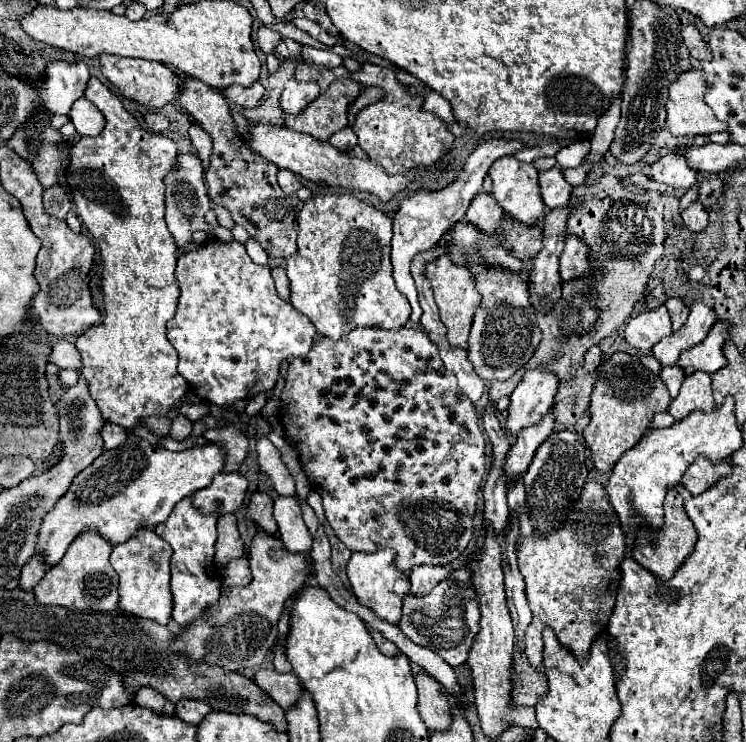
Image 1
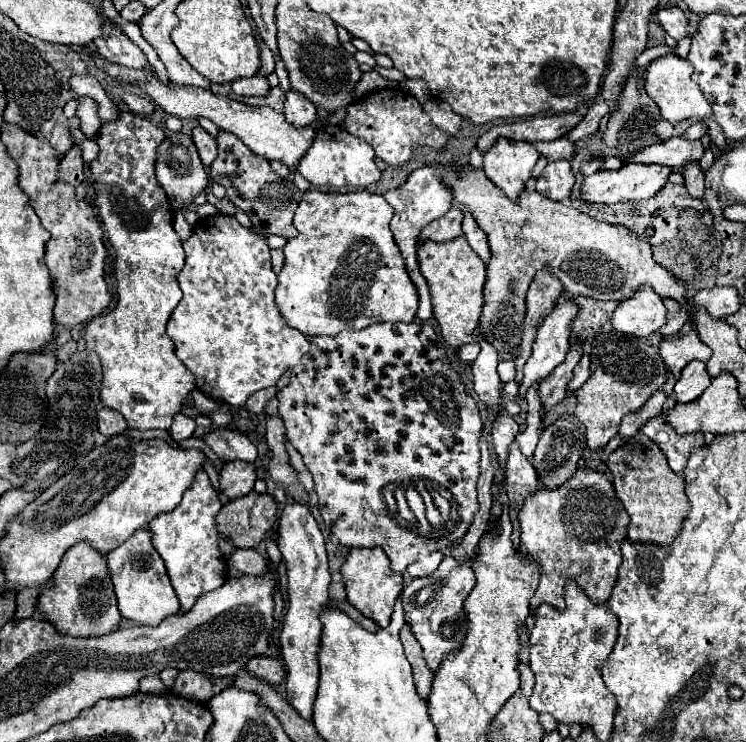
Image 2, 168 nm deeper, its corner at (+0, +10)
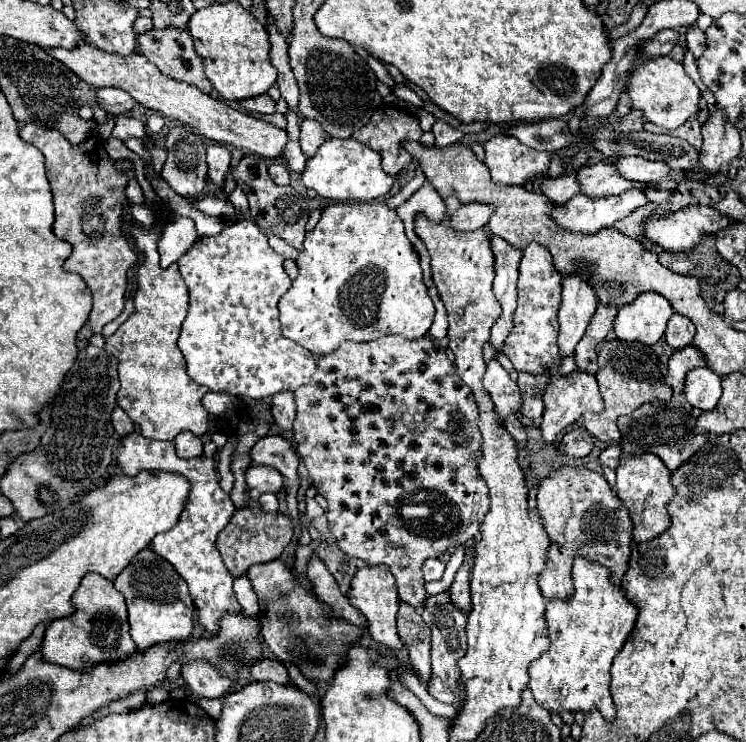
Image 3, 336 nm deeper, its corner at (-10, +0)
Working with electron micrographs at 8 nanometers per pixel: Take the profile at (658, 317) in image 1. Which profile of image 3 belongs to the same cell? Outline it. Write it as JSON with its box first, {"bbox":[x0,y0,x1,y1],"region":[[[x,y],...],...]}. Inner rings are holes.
{"bbox":[614,293,674,345],"region":[[[642,293],[632,303],[624,305],[614,319],[614,333],[622,341],[640,341],[654,345],[664,337],[666,323],[674,309],[658,293]]]}

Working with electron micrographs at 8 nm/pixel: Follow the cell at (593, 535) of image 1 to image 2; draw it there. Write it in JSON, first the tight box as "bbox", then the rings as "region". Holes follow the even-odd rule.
{"bbox":[520,469,628,609],"region":[[[594,469],[576,471],[558,489],[538,489],[526,497],[520,513],[522,549],[540,563],[540,583],[530,607],[548,603],[564,609],[564,581],[574,579],[596,603],[606,603],[622,563],[620,543],[626,539],[628,513],[608,477]]]}

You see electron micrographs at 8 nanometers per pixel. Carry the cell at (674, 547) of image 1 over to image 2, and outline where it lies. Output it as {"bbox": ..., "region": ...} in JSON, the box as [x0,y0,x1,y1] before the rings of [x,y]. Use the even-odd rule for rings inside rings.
{"bbox":[606,433,690,545],"region":[[[636,433],[608,457],[606,467],[612,471],[612,485],[630,515],[628,539],[670,545],[680,533],[680,525],[690,507],[684,493],[682,475],[674,473],[668,467],[668,461],[664,453],[660,453],[660,447],[642,433]]]}

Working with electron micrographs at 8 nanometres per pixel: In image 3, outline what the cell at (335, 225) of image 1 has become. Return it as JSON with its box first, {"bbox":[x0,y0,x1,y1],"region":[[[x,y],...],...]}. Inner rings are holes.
{"bbox":[278,203,434,355],"region":[[[334,203],[324,207],[318,225],[306,233],[304,251],[298,253],[296,263],[298,277],[278,303],[282,335],[300,343],[314,355],[328,355],[346,339],[372,341],[390,333],[418,339],[428,333],[434,305],[422,281],[418,253],[404,235],[402,219],[386,203]]]}

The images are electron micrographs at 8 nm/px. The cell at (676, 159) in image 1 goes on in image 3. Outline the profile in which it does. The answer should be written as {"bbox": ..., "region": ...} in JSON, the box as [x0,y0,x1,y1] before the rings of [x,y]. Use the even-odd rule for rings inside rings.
{"bbox":[552,189,648,233],"region":[[[628,189],[622,195],[610,195],[592,199],[584,193],[570,199],[570,203],[558,207],[552,217],[568,231],[594,233],[602,227],[614,225],[614,221],[628,217],[634,209],[648,205],[648,197],[642,189]]]}

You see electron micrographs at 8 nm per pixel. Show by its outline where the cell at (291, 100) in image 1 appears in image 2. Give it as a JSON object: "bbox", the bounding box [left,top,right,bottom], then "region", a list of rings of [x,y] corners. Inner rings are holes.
{"bbox":[284,89,318,127],"region":[[[290,89],[286,93],[284,117],[294,127],[308,127],[318,119],[318,109],[302,93],[296,93]]]}

